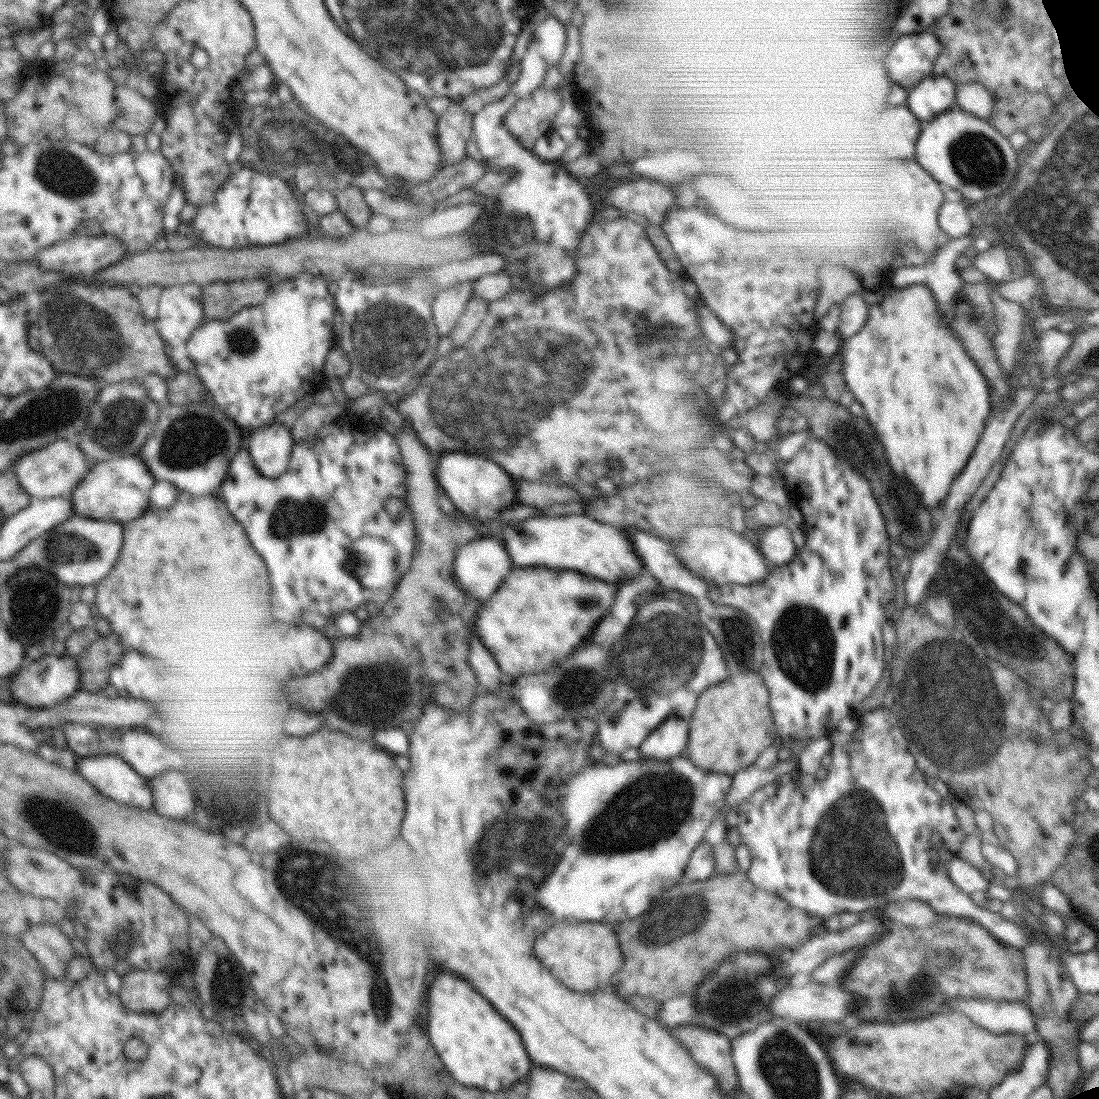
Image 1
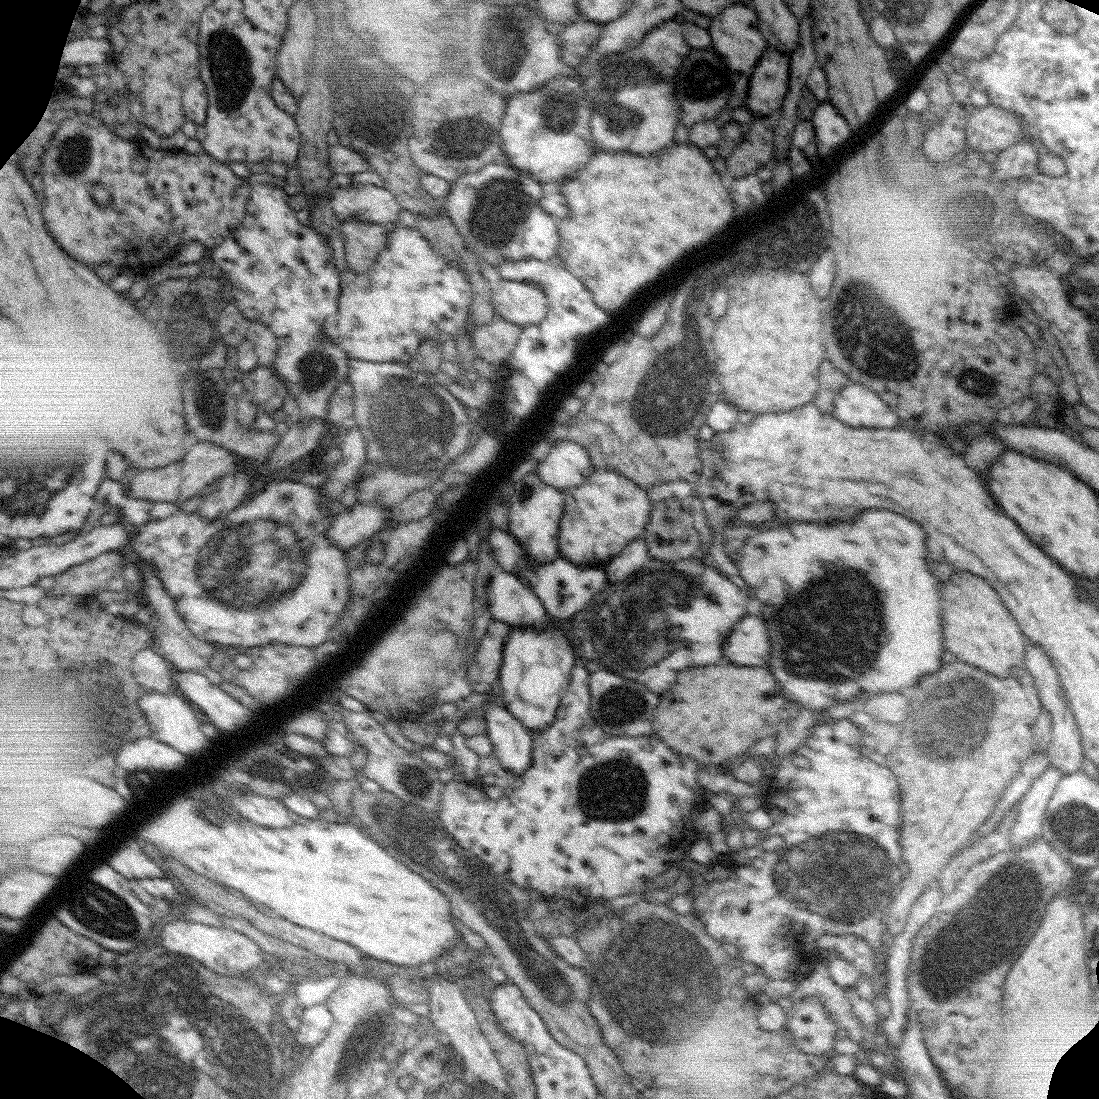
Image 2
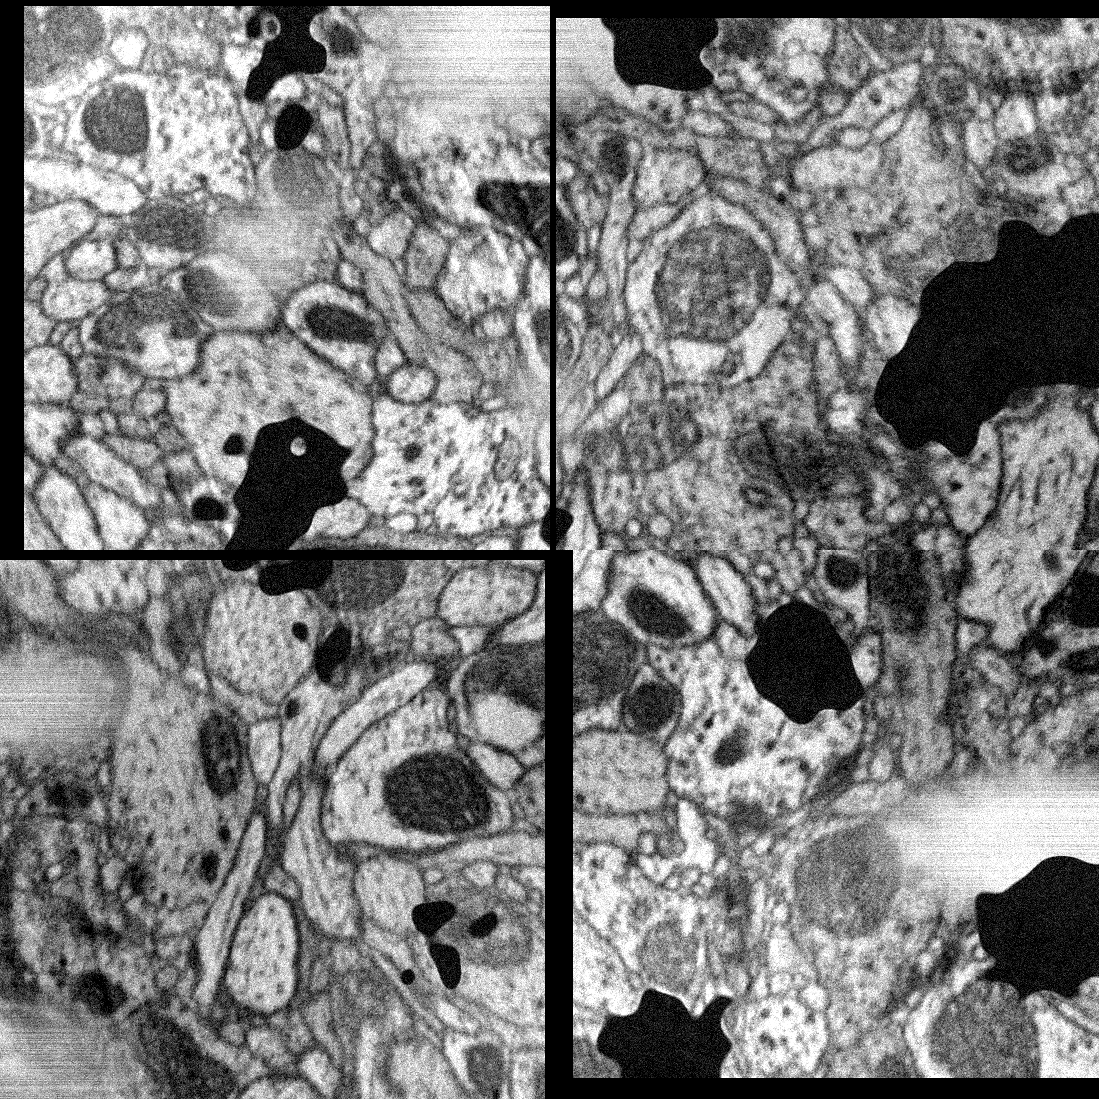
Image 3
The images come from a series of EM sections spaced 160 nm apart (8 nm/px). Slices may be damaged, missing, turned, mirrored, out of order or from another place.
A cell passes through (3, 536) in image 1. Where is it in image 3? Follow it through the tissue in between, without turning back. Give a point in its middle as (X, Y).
(66, 300)

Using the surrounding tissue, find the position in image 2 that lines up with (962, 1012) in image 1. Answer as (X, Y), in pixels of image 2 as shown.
(1003, 969)

